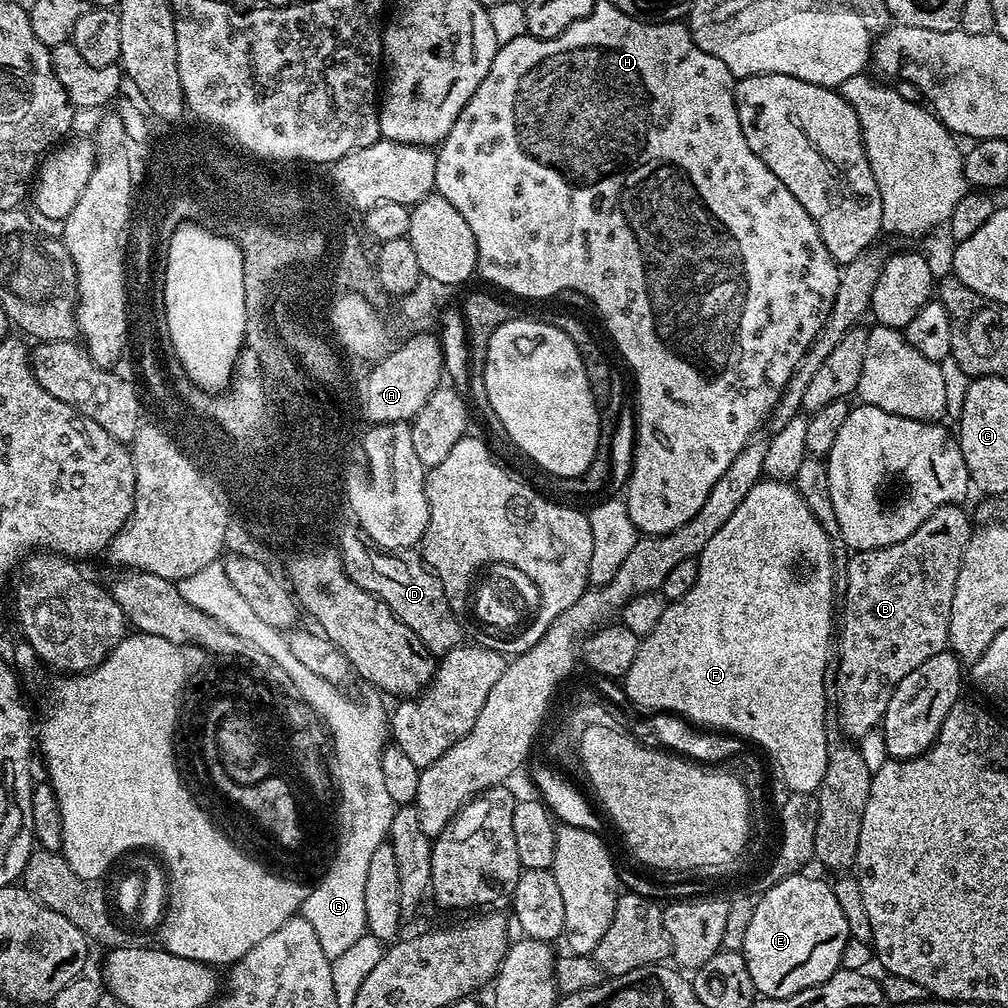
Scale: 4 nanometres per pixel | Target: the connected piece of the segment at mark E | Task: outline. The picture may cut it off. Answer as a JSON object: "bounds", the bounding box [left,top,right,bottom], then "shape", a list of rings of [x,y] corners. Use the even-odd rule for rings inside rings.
{"bounds":[743,875,850,998],"shape":[[[794,875],[777,882],[762,892],[761,900],[755,901],[754,918],[750,918],[750,927],[746,929],[743,954],[750,978],[754,978],[754,986],[760,996],[790,998],[790,994],[798,994],[826,982],[841,969],[842,950],[846,950],[846,942],[850,938],[842,906],[838,906],[838,898],[834,898],[831,883],[823,884],[806,875]]]}

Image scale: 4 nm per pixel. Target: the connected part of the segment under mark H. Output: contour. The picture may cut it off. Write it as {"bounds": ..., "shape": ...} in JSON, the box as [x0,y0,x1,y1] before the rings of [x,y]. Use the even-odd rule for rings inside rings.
{"bounds":[435,2,841,536],"shape":[[[598,2],[589,16],[574,22],[574,26],[558,34],[558,38],[539,40],[525,34],[514,38],[513,41],[501,43],[494,54],[494,62],[490,62],[490,70],[486,78],[482,78],[478,90],[470,98],[470,102],[466,102],[462,114],[458,114],[454,126],[450,126],[450,134],[446,134],[446,138],[440,141],[435,153],[435,191],[442,198],[446,198],[446,202],[450,202],[450,206],[454,206],[454,210],[458,210],[462,218],[466,218],[470,231],[474,233],[474,242],[478,246],[476,271],[479,279],[489,280],[493,284],[491,285],[493,289],[505,288],[510,294],[508,296],[512,298],[525,296],[528,300],[544,300],[547,296],[558,295],[563,288],[568,292],[577,292],[578,295],[585,296],[600,311],[600,316],[604,319],[604,324],[608,327],[617,350],[624,355],[625,362],[632,367],[632,372],[636,375],[636,457],[632,460],[632,477],[628,480],[626,503],[630,522],[634,522],[637,533],[645,536],[661,536],[678,530],[678,526],[690,522],[690,518],[694,518],[694,514],[702,510],[702,502],[710,498],[710,490],[714,490],[714,482],[722,478],[730,462],[738,458],[740,451],[759,433],[756,431],[763,424],[765,427],[766,421],[771,417],[772,407],[778,402],[786,382],[790,382],[790,374],[794,374],[800,360],[808,352],[808,347],[814,342],[814,338],[818,338],[818,334],[828,321],[828,315],[834,306],[834,296],[838,294],[838,278],[841,270],[841,265],[837,264],[830,250],[826,250],[826,242],[822,242],[822,234],[818,234],[818,226],[814,226],[814,218],[810,218],[810,214],[802,210],[802,202],[798,202],[798,198],[794,198],[794,194],[790,194],[790,190],[786,190],[786,186],[778,182],[778,177],[769,170],[766,162],[762,162],[762,158],[758,158],[758,154],[754,154],[754,150],[746,146],[746,138],[738,122],[732,72],[726,70],[724,63],[718,62],[714,54],[706,54],[706,50],[699,48],[694,42],[692,33],[683,23],[650,24],[643,20],[635,20],[633,16],[628,16],[622,10],[618,10],[610,2]]]}

